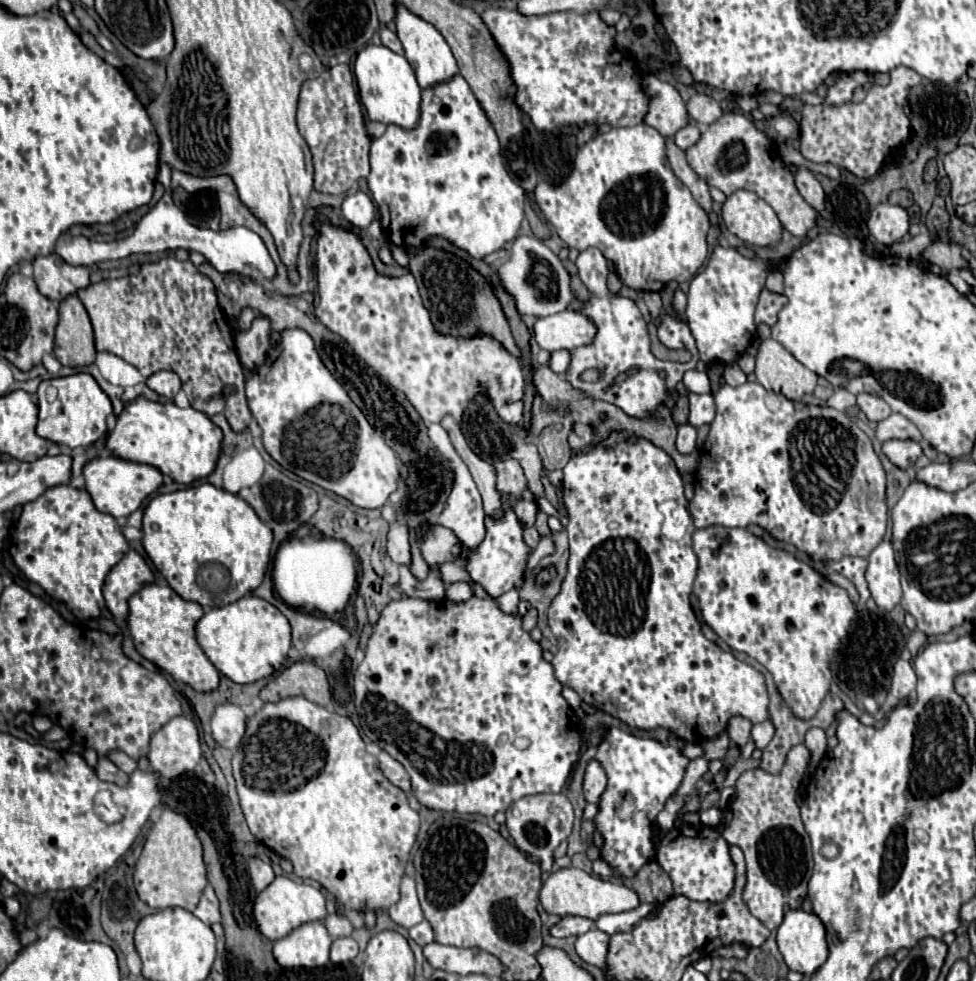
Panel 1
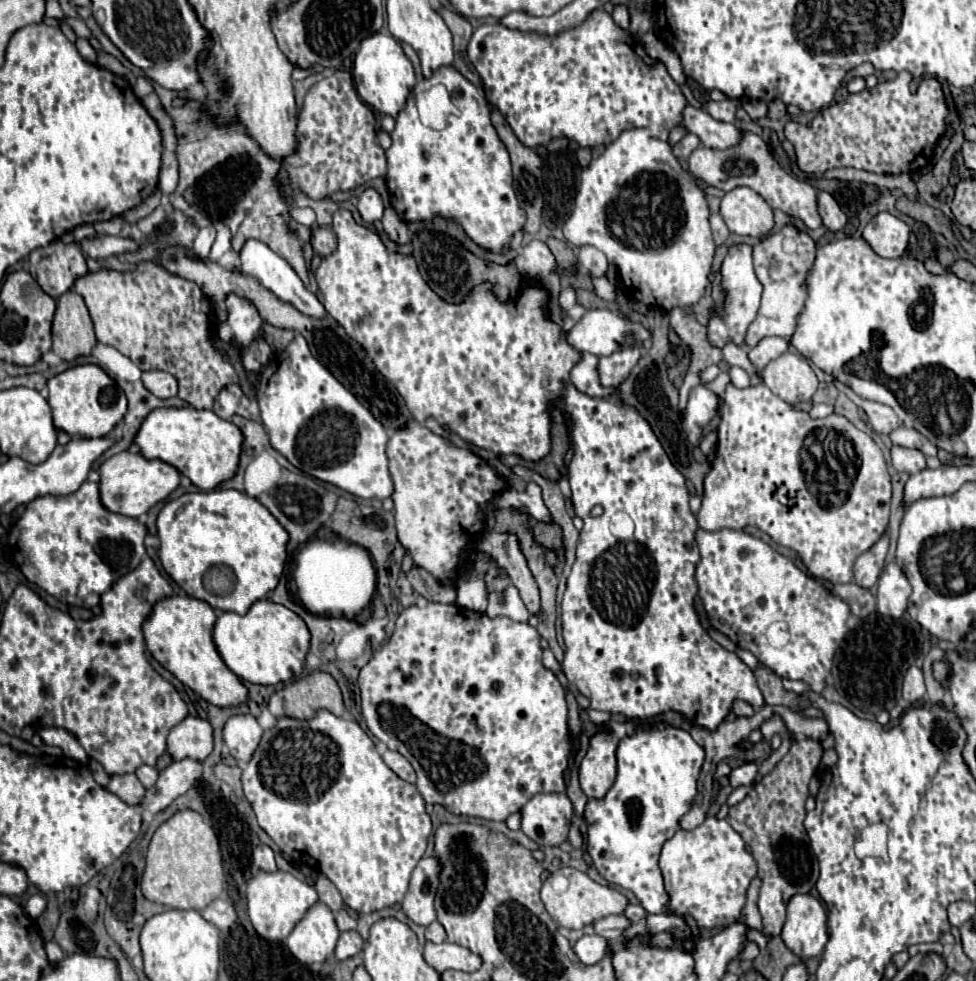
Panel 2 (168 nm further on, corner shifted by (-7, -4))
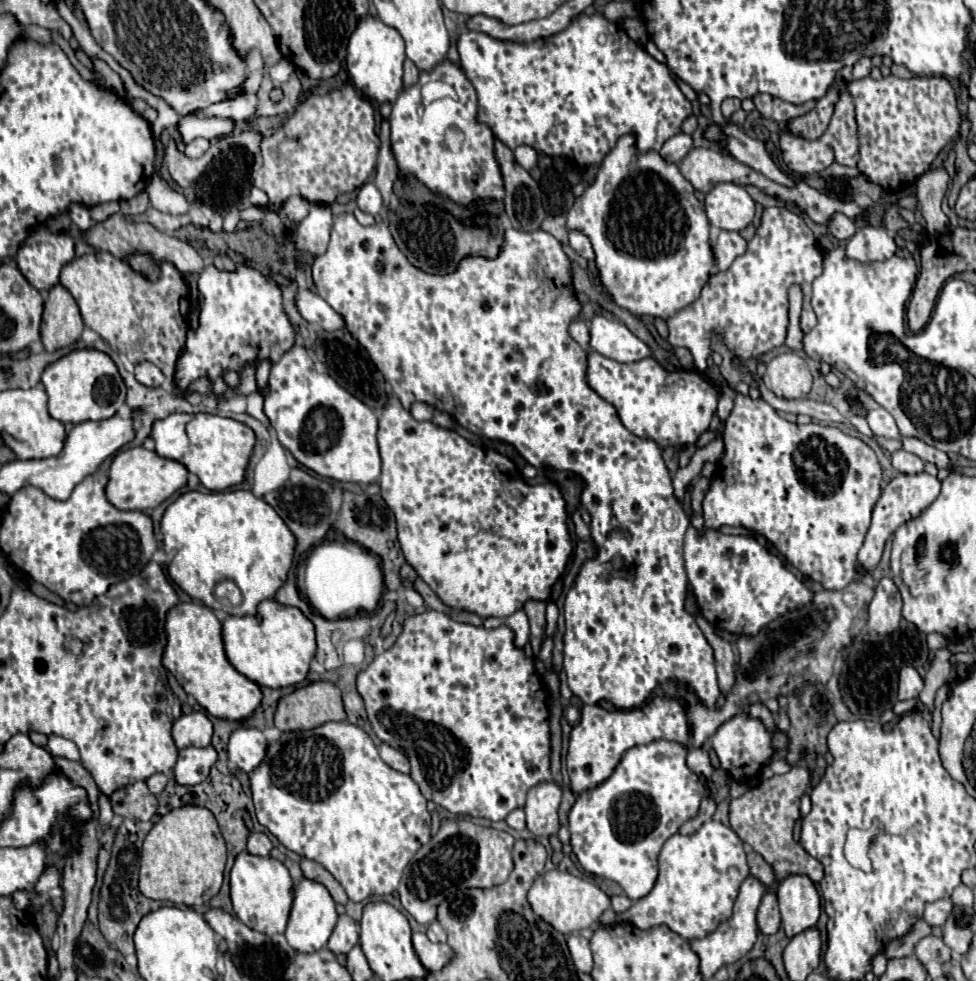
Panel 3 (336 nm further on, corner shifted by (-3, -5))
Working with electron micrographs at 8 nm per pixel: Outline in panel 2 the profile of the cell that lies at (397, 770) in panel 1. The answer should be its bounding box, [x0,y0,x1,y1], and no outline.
[382,751,416,783]

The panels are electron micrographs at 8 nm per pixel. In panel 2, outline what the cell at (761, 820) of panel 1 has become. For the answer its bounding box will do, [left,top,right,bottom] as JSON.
[728,739,822,937]

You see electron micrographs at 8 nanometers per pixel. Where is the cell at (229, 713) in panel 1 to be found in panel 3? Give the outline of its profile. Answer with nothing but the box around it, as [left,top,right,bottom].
[228,728,268,774]

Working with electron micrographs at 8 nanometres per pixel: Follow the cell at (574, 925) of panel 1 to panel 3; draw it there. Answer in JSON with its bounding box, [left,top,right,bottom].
[618,820,750,940]

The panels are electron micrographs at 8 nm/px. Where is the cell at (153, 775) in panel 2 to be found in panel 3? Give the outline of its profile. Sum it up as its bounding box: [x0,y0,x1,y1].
[146,774,168,794]

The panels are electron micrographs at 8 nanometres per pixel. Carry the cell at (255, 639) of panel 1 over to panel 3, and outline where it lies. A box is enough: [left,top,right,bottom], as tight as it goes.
[222,600,316,688]

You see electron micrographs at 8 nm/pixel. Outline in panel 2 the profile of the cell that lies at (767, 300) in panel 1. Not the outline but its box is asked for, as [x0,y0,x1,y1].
[746,225,814,347]

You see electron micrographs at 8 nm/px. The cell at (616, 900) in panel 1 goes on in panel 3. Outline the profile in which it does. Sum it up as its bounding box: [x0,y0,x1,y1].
[528,870,610,934]

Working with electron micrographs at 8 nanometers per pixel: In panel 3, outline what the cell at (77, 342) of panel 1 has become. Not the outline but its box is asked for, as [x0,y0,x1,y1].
[40,284,84,352]

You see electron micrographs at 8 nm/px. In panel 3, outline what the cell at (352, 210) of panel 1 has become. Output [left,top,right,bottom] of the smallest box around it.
[356,182,382,214]

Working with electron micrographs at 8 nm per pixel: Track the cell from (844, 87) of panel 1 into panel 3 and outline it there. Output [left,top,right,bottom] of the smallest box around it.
[854,56,872,78]

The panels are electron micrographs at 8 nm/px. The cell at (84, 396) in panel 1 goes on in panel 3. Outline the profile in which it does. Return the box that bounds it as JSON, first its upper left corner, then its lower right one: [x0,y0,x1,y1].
[42,348,126,424]

